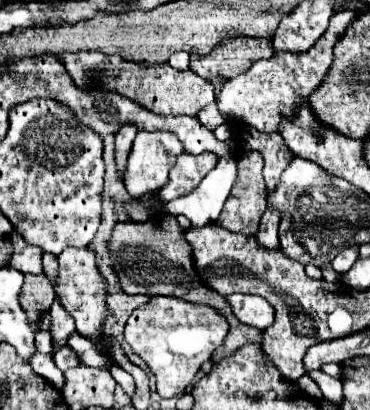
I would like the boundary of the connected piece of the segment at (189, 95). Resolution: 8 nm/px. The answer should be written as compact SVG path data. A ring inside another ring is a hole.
M63 52L59 54L61 60L65 62L65 68L69 70L69 76L77 82L77 86L105 86L109 90L117 90L119 94L133 98L147 110L159 114L159 116L177 116L177 114L187 114L187 116L197 116L197 112L211 100L215 100L213 86L203 80L201 76L193 74L191 70L179 72L173 70L169 64L155 64L155 66L143 66L143 64L133 64L125 62L123 58L117 56L105 56L101 52ZM83 66L95 66L93 70L89 68L83 72Z

